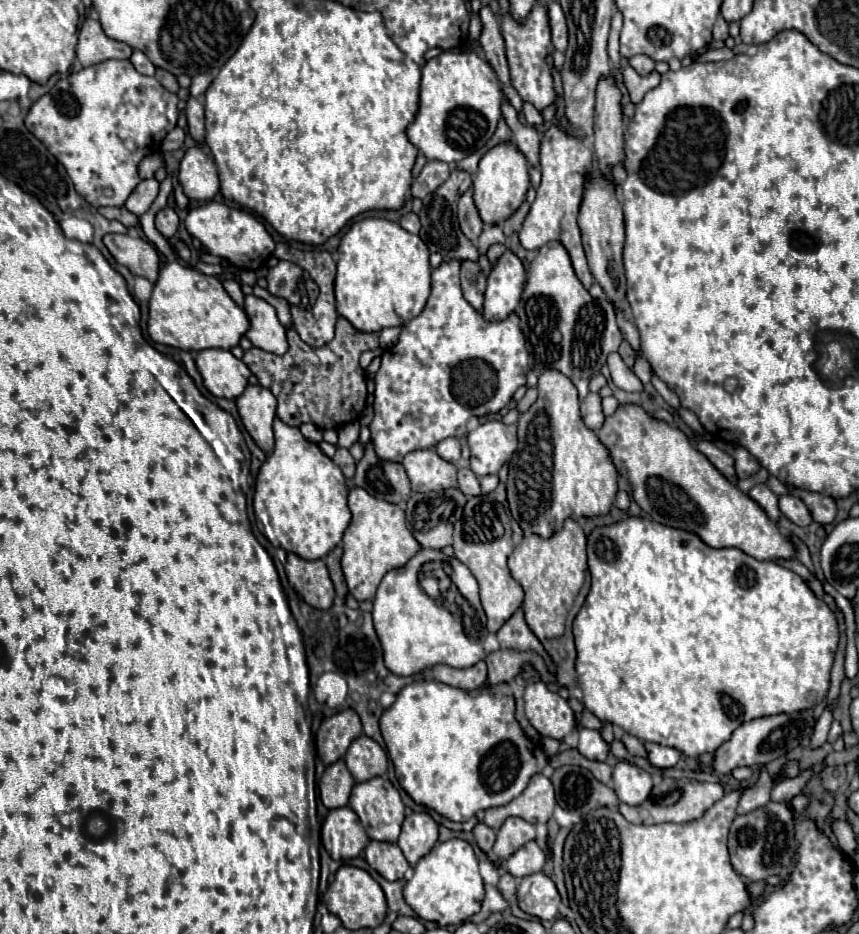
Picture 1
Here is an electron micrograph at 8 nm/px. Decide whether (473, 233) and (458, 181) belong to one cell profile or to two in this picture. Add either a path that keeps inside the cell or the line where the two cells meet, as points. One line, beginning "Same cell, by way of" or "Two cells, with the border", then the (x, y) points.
Two cells, with the border (472, 189), (468, 189), (459, 198), (458, 221), (465, 236), (472, 240), (472, 243), (476, 243)

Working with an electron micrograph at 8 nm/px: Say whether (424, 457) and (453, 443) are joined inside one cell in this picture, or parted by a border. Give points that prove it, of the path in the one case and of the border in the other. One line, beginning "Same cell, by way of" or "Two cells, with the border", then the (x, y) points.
Two cells, with the border (434, 448), (442, 459), (458, 466)

